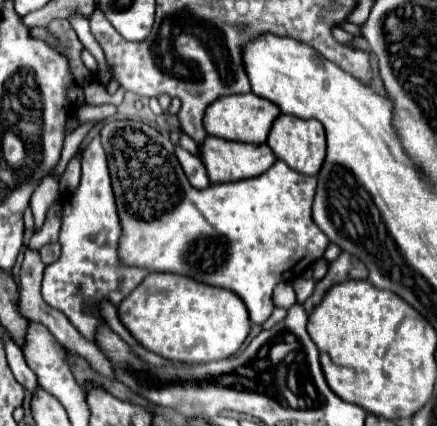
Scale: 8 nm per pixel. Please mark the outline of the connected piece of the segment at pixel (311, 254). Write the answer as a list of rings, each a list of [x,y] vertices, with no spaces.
[[[107,118],[101,128],[101,144],[107,152],[113,192],[123,226],[119,244],[121,258],[127,264],[149,268],[149,272],[175,272],[211,286],[233,290],[247,304],[253,324],[263,324],[271,316],[275,308],[271,300],[273,288],[279,280],[283,280],[283,274],[293,270],[295,278],[297,274],[305,272],[313,260],[323,256],[331,242],[311,218],[317,178],[303,176],[281,160],[277,160],[257,178],[209,184],[207,188],[197,190],[189,184],[181,170],[173,142],[169,140],[169,132],[155,130],[143,122]]]

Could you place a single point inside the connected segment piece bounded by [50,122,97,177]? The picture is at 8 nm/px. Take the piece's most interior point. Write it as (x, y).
(72, 141)

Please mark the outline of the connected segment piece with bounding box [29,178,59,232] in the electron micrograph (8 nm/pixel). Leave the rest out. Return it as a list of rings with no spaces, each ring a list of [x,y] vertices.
[[[43,178],[41,182],[43,182],[43,184],[37,186],[37,190],[33,192],[33,196],[31,196],[31,200],[29,200],[29,206],[31,206],[33,216],[35,216],[35,232],[41,230],[49,206],[51,206],[51,204],[57,200],[57,196],[59,196],[59,180],[57,180],[57,178]]]

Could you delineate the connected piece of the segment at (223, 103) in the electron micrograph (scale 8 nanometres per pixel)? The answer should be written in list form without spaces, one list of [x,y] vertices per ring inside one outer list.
[[[243,94],[243,96],[227,96],[227,98],[217,98],[205,112],[205,130],[211,136],[217,138],[227,138],[235,142],[251,142],[251,144],[263,144],[267,140],[267,134],[271,130],[271,124],[275,118],[281,114],[279,106],[255,96],[255,94]]]

